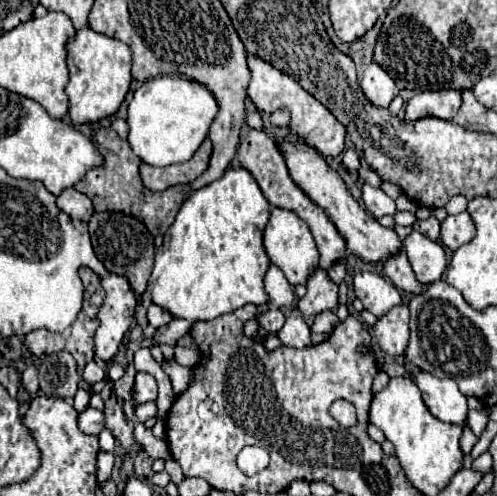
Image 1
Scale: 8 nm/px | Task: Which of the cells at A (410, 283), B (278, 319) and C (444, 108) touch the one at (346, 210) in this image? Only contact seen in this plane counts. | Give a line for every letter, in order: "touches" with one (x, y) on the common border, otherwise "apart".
A: touches (392, 255)
B: apart
C: apart

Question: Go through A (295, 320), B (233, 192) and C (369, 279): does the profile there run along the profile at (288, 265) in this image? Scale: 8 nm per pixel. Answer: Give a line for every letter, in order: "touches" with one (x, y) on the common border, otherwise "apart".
A: apart
B: touches (263, 241)
C: apart

